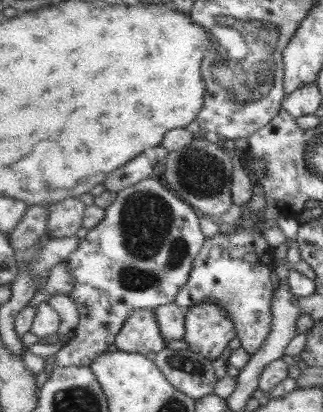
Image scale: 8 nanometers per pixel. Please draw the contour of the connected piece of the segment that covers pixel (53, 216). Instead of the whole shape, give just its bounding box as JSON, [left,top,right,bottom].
[48,197,88,238]

